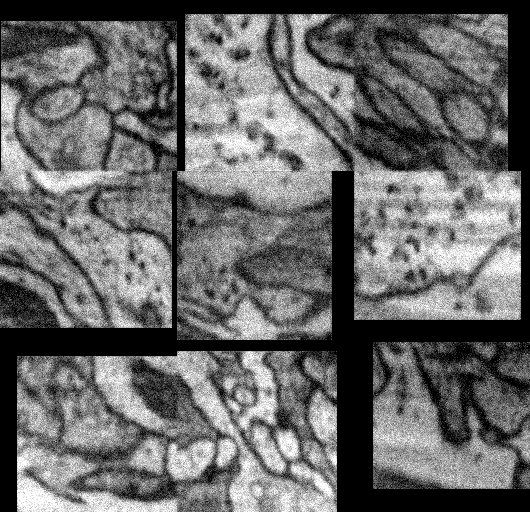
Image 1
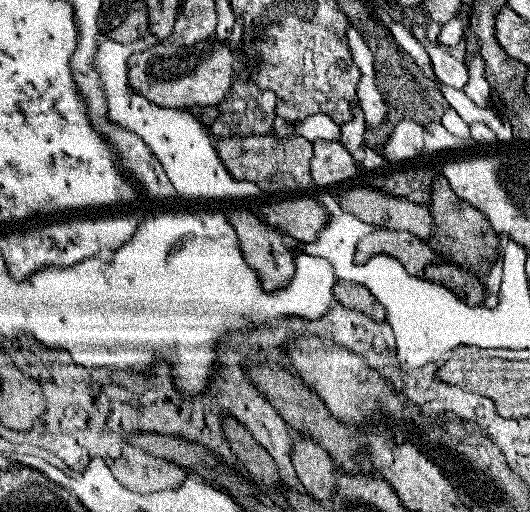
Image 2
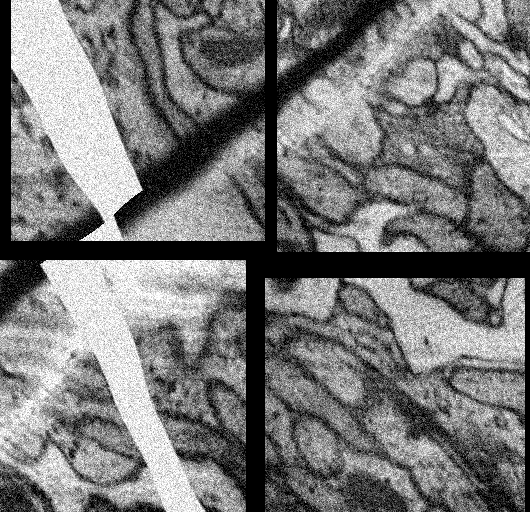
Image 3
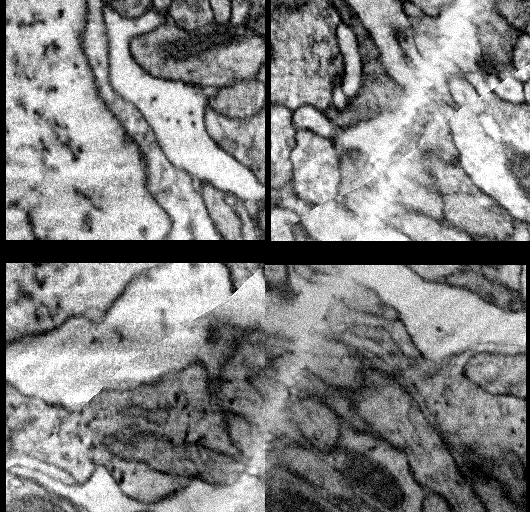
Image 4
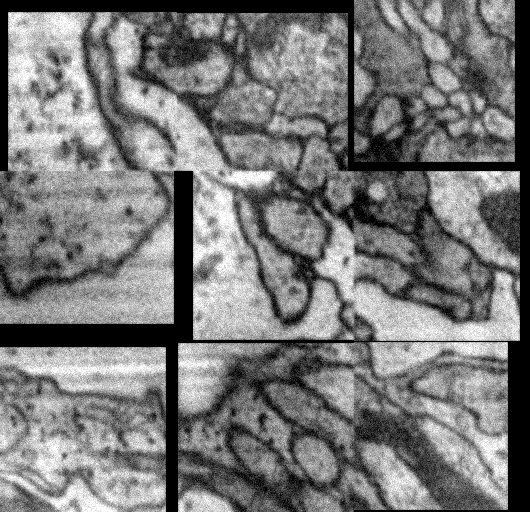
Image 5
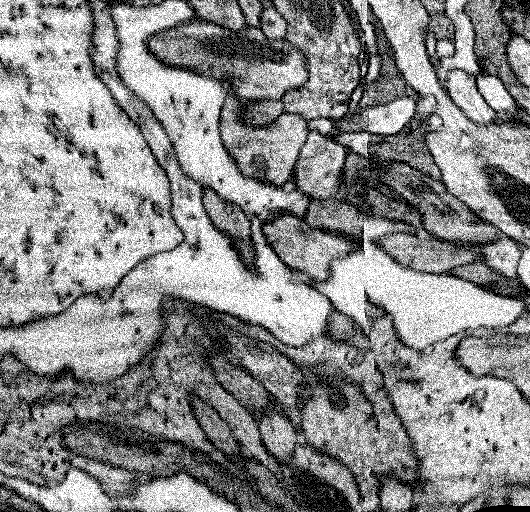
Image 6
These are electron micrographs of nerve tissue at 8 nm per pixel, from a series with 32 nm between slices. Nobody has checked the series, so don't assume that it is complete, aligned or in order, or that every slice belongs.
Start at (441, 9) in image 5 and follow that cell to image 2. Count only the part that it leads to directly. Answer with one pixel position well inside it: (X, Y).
(453, 34)

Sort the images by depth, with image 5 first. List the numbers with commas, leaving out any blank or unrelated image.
5, 2, 3, 4, 1, 6

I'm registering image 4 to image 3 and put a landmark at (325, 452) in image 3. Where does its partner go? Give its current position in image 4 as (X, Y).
(330, 436)

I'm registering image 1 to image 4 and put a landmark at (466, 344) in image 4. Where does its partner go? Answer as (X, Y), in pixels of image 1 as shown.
(88, 182)

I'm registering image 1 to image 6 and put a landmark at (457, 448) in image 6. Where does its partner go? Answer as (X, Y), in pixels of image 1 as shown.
(126, 300)

